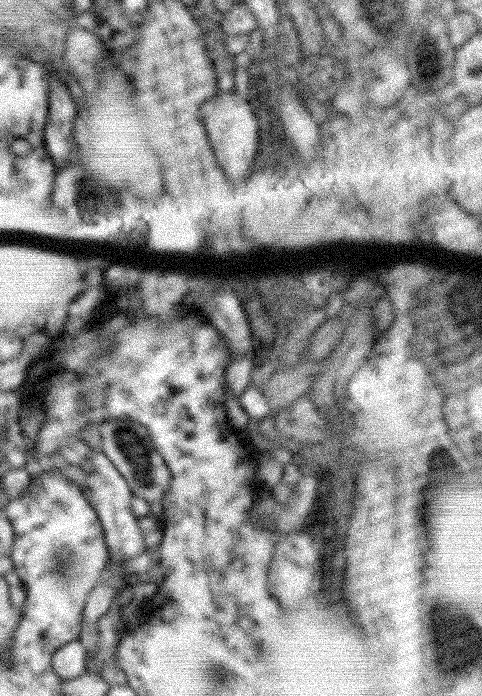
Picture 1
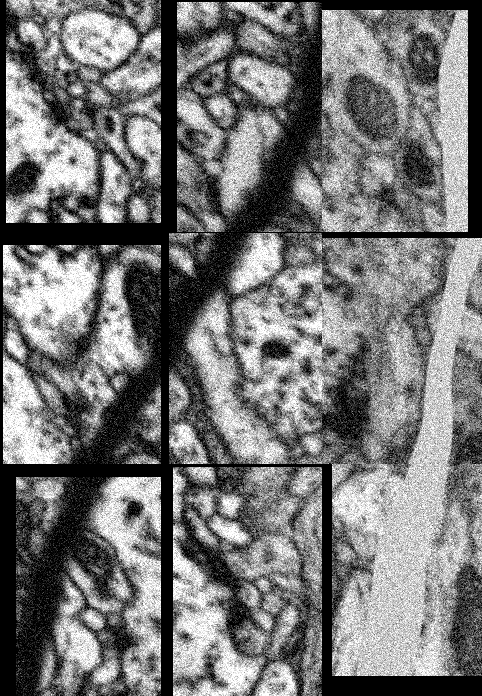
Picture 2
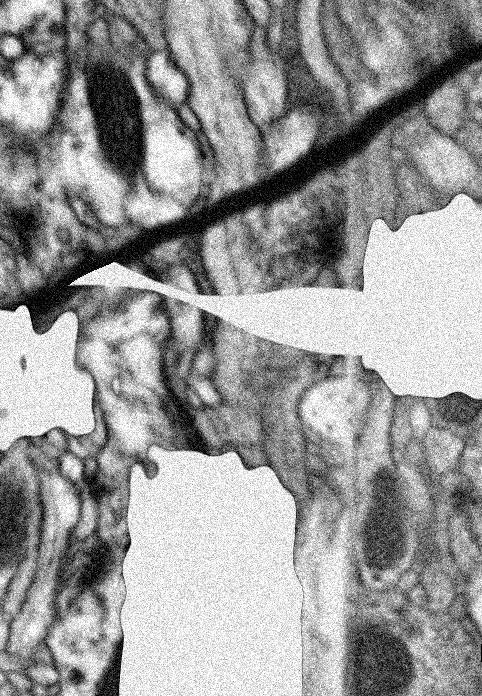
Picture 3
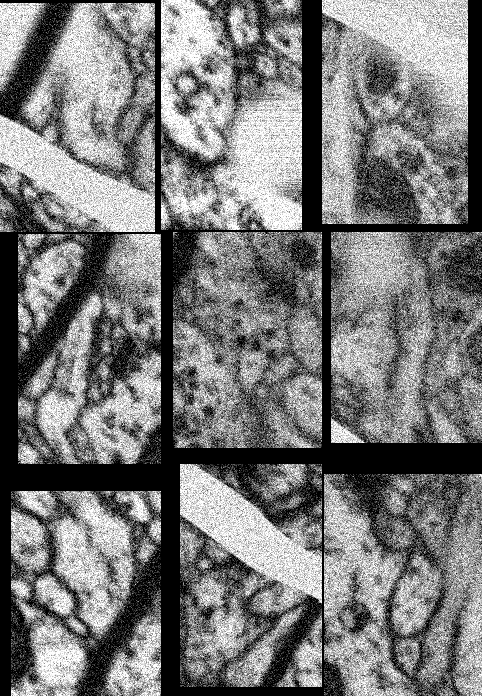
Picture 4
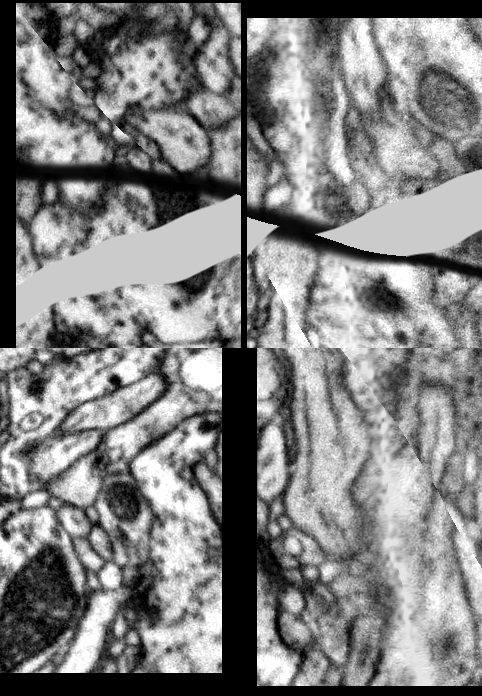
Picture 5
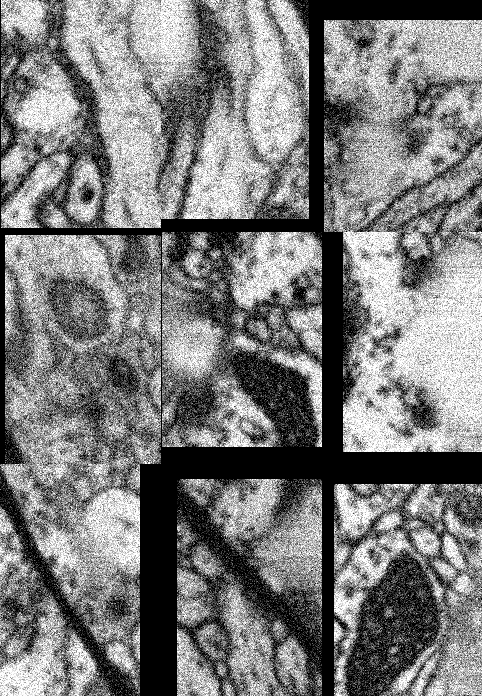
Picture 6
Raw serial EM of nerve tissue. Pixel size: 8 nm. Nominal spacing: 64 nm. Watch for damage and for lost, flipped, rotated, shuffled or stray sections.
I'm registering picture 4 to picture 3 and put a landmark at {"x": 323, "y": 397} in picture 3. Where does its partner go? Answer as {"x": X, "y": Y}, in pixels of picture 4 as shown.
{"x": 350, "y": 343}

